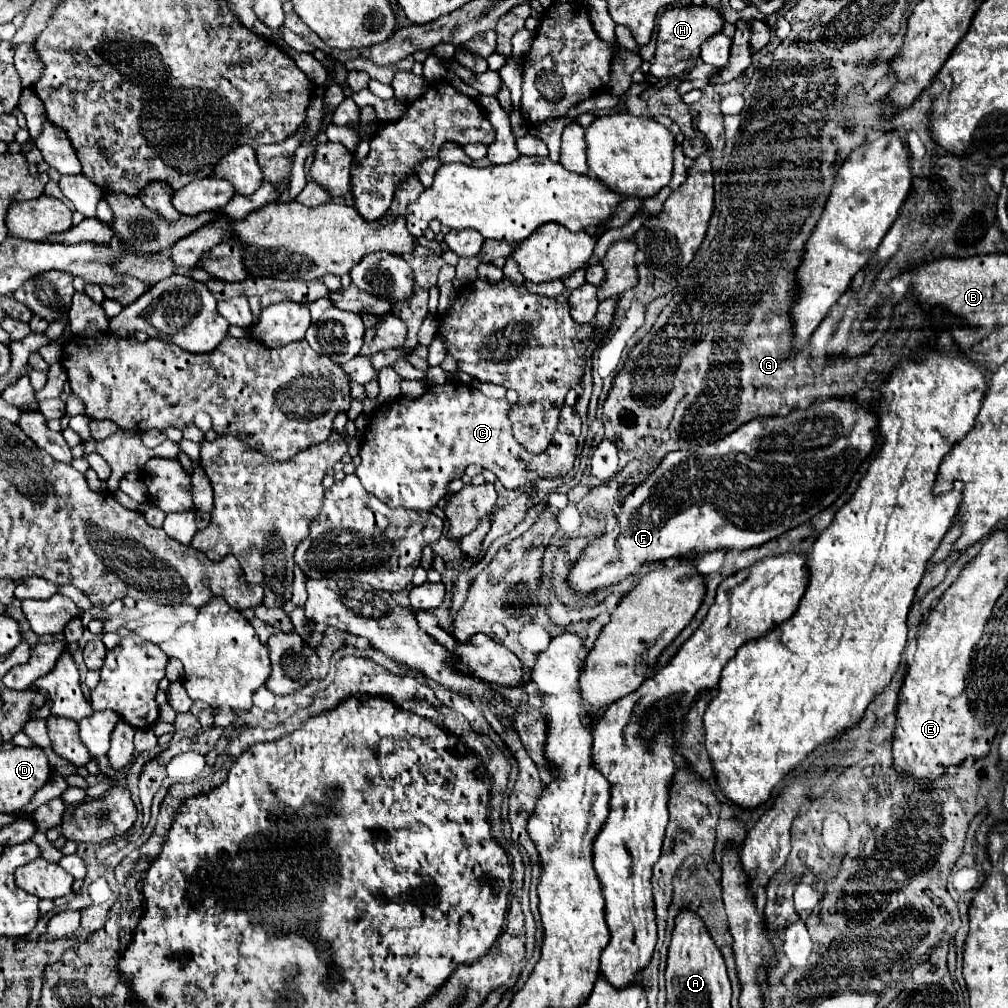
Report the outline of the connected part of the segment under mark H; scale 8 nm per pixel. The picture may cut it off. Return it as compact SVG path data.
M675 7L661 15L659 19L659 35L657 35L657 51L655 51L655 63L651 65L649 73L657 79L661 77L679 77L695 67L697 59L701 57L701 45L715 33L723 29L723 17L719 11L711 7Z

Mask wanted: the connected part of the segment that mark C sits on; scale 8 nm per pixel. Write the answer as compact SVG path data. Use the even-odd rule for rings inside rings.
M431 385L419 399L401 397L389 405L381 405L365 431L361 445L361 465L357 467L357 477L361 479L365 491L373 493L379 501L389 507L403 507L413 511L431 511L437 501L447 493L447 487L453 479L459 479L467 465L477 463L483 469L489 469L497 475L505 489L519 489L537 479L555 479L563 477L573 469L577 453L577 439L581 433L581 419L575 409L563 407L559 414L557 439L541 455L531 455L521 445L517 445L511 435L509 425L511 405L505 399L489 399L479 389L469 385Z

